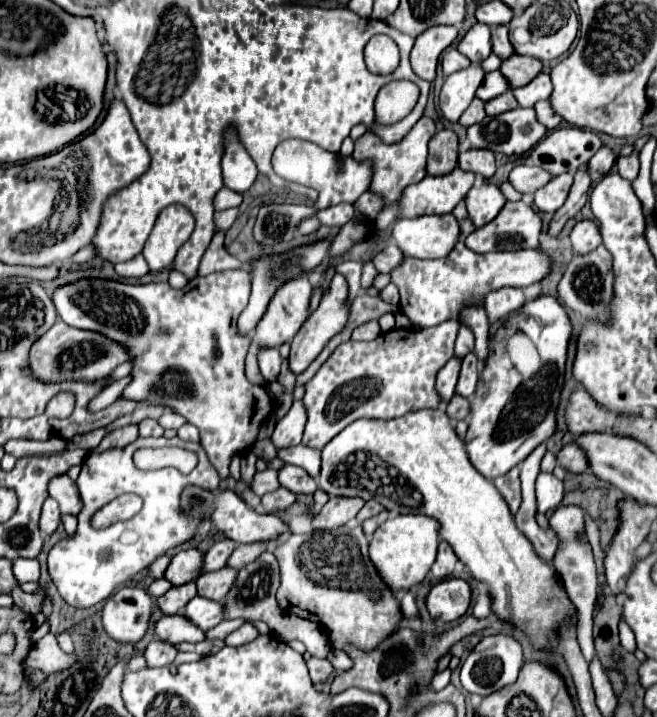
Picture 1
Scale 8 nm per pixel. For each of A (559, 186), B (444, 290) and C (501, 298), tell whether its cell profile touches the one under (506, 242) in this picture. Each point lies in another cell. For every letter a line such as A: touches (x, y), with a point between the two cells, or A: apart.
A: touches (534, 207)
B: touches (495, 251)
C: apart

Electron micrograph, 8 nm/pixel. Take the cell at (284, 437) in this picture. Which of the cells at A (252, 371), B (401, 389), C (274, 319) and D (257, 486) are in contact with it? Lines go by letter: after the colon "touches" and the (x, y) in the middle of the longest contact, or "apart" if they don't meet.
A: apart
B: touches (305, 420)
C: apart
D: apart

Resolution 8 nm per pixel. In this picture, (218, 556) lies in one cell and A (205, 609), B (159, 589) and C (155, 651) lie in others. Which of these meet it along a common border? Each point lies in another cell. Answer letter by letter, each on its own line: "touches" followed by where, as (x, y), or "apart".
A: apart
B: apart
C: apart

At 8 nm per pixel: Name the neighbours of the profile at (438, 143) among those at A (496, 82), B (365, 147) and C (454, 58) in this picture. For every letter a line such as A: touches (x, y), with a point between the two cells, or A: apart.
A: apart
B: touches (428, 153)
C: apart

